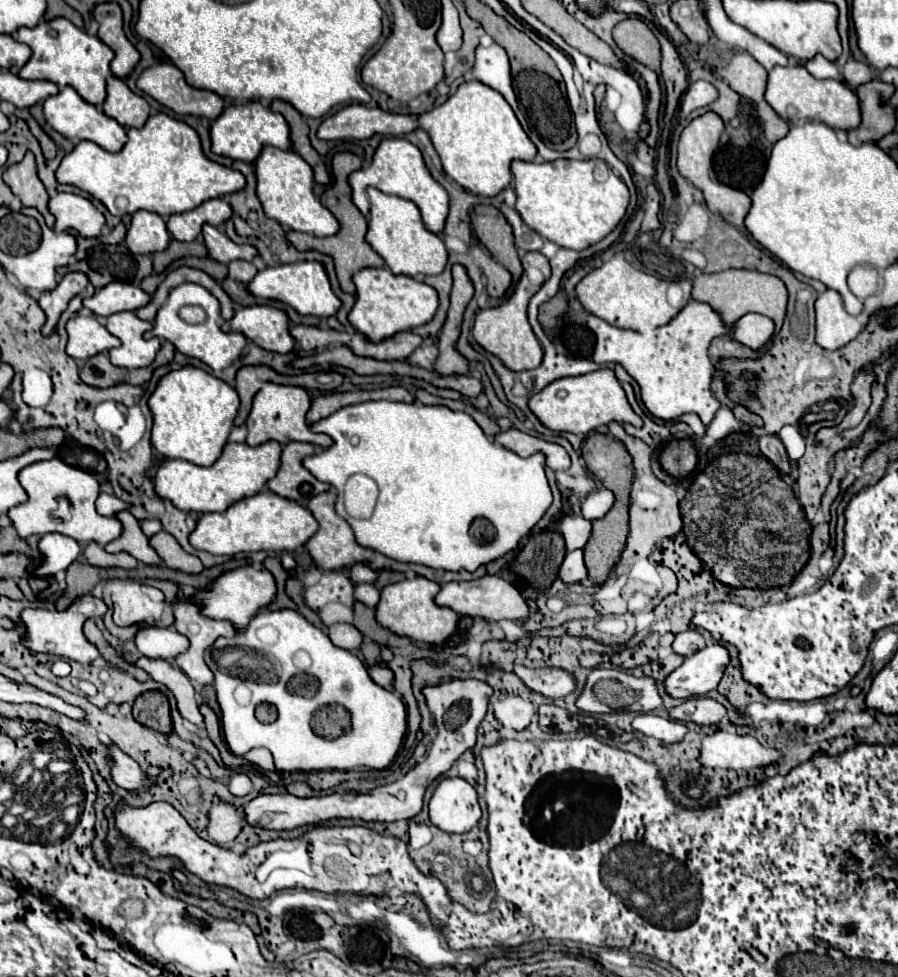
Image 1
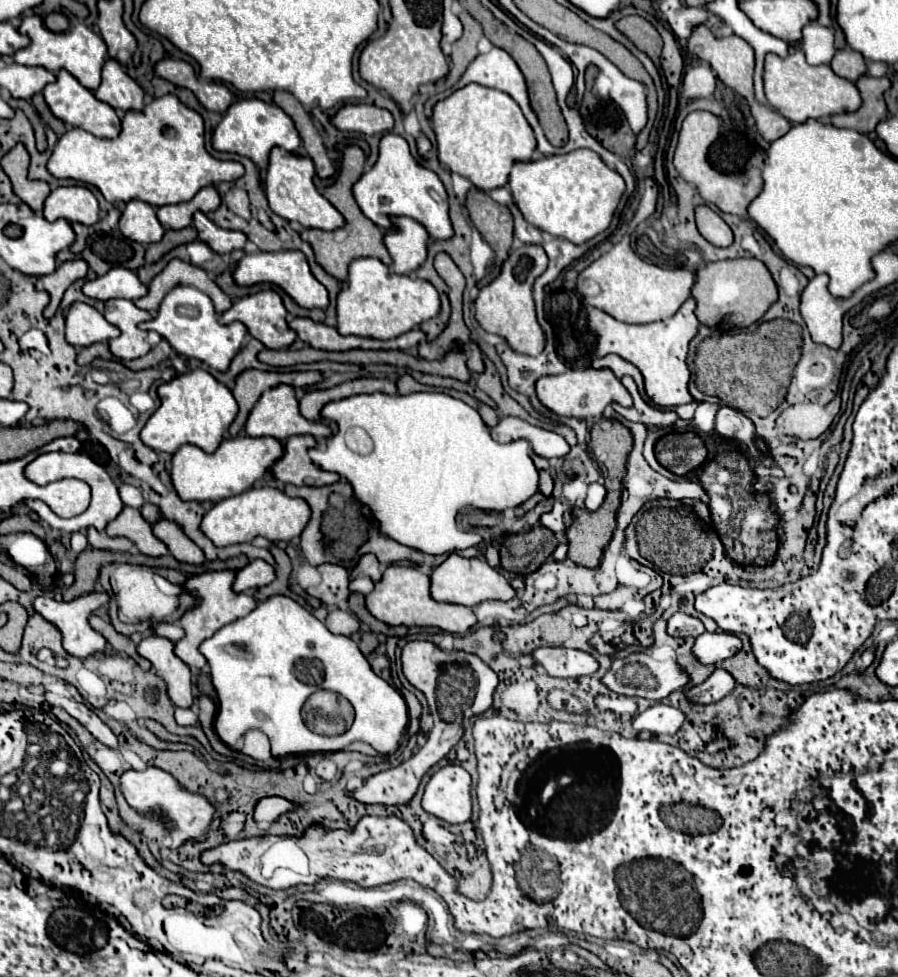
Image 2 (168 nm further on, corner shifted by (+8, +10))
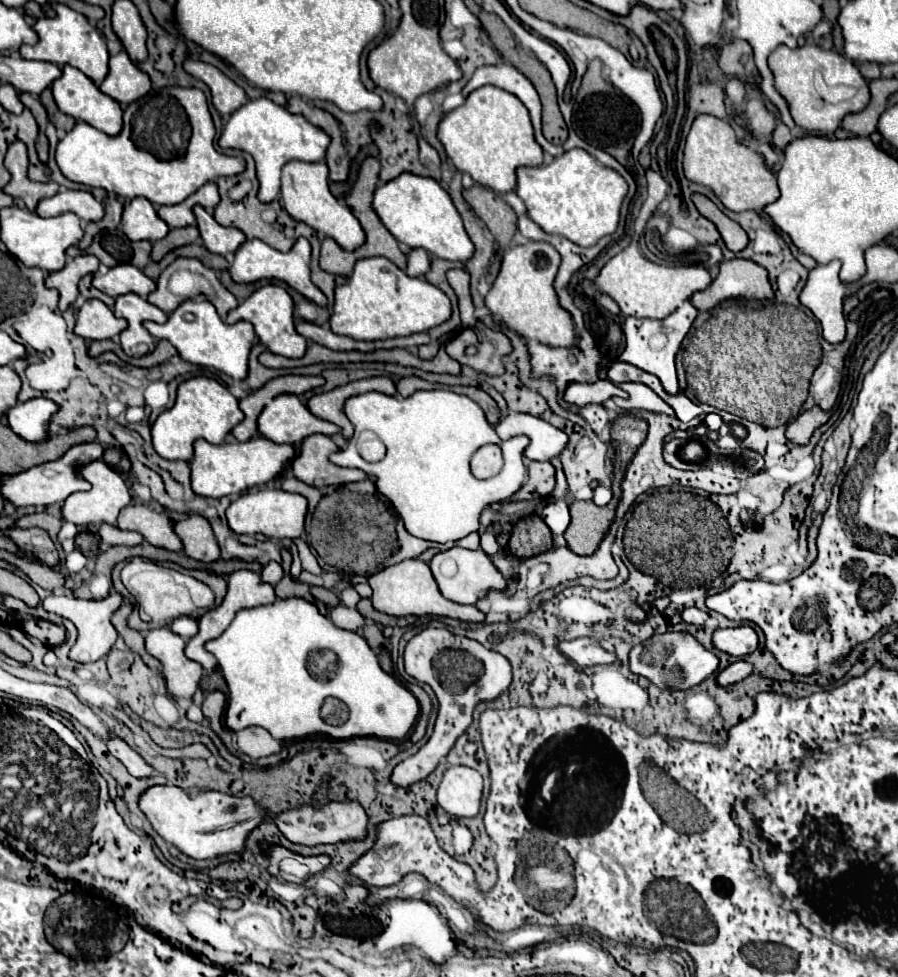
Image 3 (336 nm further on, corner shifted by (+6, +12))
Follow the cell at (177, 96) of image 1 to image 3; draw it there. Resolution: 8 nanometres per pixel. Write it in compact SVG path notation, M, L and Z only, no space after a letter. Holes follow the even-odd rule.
M185 60L183 70L199 80L203 80L213 96L213 106L219 114L231 114L239 106L247 102L247 96L241 86L237 86L233 80L229 80L223 72L219 72L215 66L205 64L201 60Z

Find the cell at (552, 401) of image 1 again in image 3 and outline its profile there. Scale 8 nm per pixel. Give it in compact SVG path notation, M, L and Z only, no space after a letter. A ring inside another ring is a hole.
M597 380L593 384L569 382L567 388L565 388L565 394L563 394L563 400L583 408L583 406L589 406L589 404L603 404L605 400L609 400L613 396L629 398L629 394L625 390L621 390L611 380Z

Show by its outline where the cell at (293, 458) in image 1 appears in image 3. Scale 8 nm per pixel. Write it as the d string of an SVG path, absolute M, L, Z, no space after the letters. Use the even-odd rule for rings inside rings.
M323 434L307 436L299 444L297 456L291 460L293 476L315 488L323 488L331 484L347 484L367 478L363 470L341 468L331 464L327 456L333 452L337 452L337 446L331 442L329 436Z

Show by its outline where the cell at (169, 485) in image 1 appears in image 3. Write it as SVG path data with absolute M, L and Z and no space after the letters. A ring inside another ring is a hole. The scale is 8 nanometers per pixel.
M255 436L247 442L225 442L219 446L209 444L207 440L197 440L191 466L191 488L197 496L205 498L221 498L239 494L247 488L259 486L275 478L283 464L295 456L295 448L291 444L275 444L263 436Z

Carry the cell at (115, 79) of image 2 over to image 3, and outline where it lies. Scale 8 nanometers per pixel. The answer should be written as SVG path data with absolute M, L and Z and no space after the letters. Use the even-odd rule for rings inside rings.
M125 50L109 58L109 74L99 86L107 96L127 106L143 98L151 90L147 74L143 74L127 56Z

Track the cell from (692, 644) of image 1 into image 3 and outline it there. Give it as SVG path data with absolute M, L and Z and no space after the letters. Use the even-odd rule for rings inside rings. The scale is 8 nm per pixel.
M685 608L685 610L681 612L681 618L683 618L683 622L687 622L687 624L701 626L701 624L705 624L705 620L709 618L709 614L703 612L703 610L699 610L699 608Z

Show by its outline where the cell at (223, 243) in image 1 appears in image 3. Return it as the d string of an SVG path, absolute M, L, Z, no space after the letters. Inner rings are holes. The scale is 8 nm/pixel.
M195 206L193 212L197 218L197 228L201 232L203 244L209 252L229 256L229 254L235 254L239 250L239 246L247 240L245 234L239 232L237 228L221 226L203 206Z

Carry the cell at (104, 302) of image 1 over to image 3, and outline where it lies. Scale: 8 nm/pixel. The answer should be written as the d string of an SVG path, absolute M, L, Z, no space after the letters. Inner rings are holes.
M117 264L115 268L109 268L107 274L93 276L93 286L113 298L129 292L147 298L155 290L155 282L133 264Z

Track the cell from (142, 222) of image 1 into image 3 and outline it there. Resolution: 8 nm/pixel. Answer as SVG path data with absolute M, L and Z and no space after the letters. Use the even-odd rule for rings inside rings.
M133 198L125 206L121 226L129 240L157 242L169 232L169 226L157 216L157 210L147 198Z

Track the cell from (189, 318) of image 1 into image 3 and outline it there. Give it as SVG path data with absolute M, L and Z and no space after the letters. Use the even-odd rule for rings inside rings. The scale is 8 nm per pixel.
M197 294L189 300L183 300L169 314L165 324L146 321L144 326L153 336L169 340L177 348L179 356L191 364L201 364L201 366L221 370L235 380L243 380L247 376L247 358L249 358L249 350L251 350L253 340L255 340L253 324L251 322L225 324L219 318L215 306L203 294Z

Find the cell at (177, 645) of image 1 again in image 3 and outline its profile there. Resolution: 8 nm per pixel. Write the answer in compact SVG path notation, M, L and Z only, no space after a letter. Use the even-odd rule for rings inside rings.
M177 618L177 620L171 622L169 628L171 628L171 632L179 634L183 640L189 640L197 632L197 624L195 624L193 618Z

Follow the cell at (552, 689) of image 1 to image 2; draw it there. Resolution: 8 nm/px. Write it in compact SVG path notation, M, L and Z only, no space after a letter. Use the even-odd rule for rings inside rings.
M537 648L533 652L533 658L547 670L547 674L557 678L577 678L599 670L595 656L573 648Z

